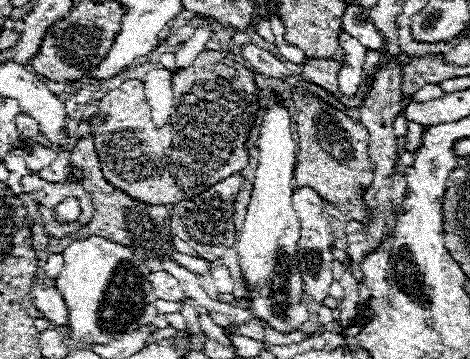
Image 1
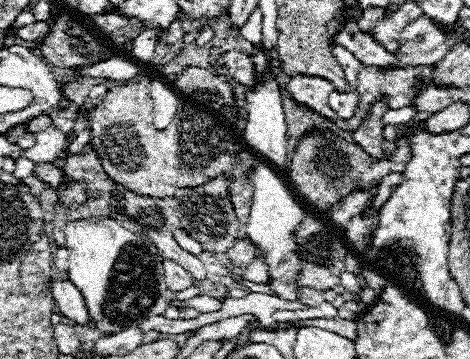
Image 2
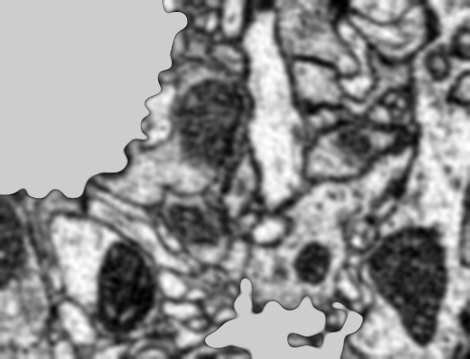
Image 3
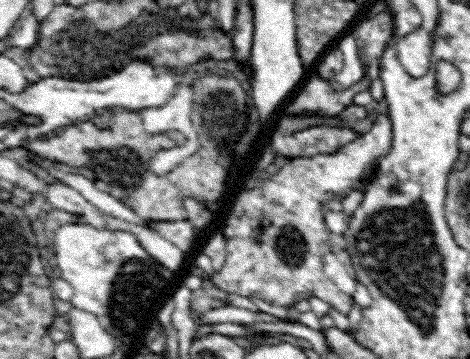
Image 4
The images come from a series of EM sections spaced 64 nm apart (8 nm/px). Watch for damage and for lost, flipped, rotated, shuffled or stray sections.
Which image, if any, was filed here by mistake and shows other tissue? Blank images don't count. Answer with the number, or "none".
none

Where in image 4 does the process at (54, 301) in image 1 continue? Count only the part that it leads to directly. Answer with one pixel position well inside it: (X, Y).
(95, 343)

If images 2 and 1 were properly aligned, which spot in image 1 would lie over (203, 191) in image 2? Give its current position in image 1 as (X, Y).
(200, 198)

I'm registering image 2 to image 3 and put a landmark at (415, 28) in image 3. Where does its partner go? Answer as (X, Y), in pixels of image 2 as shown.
(410, 49)

